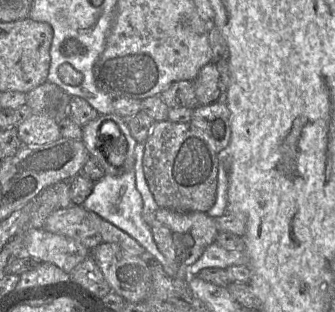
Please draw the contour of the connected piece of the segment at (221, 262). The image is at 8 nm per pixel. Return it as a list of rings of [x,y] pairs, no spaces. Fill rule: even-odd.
[[[215,241],[205,249],[195,263],[187,267],[187,284],[191,278],[197,276],[205,268],[226,269],[233,265],[247,265],[245,252],[226,250]]]

